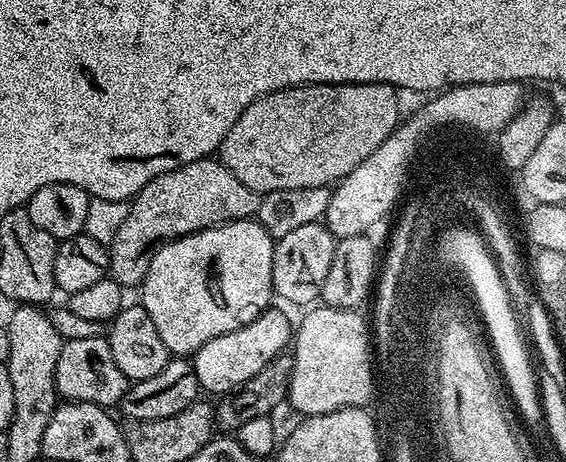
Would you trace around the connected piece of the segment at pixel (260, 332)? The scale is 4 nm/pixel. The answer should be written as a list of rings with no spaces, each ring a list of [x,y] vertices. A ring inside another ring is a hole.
[[[265,311],[258,319],[254,319],[254,323],[244,325],[226,335],[218,335],[218,339],[210,339],[210,343],[203,345],[194,354],[198,383],[205,394],[228,395],[239,390],[240,386],[254,379],[254,375],[258,375],[273,359],[289,348],[290,338],[294,333],[293,326],[288,326],[286,314],[272,312]]]

